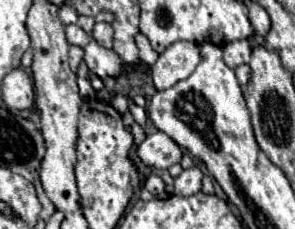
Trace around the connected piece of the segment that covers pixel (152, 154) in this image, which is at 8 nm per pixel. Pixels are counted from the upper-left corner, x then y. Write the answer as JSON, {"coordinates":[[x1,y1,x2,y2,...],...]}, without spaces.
{"coordinates":[[155,132,147,136,145,142,139,144,137,152,145,164,153,168,161,168,161,170,171,168,173,164,181,162,181,156,183,156,181,148,163,132]]}

